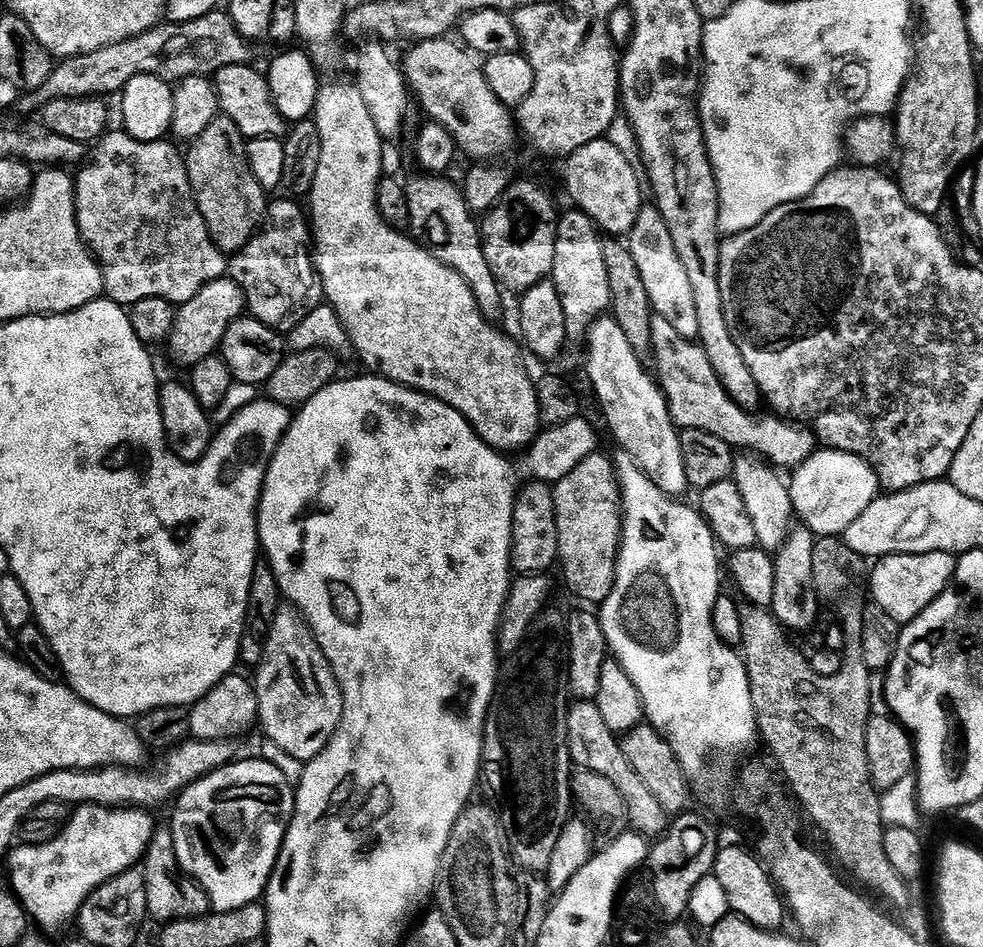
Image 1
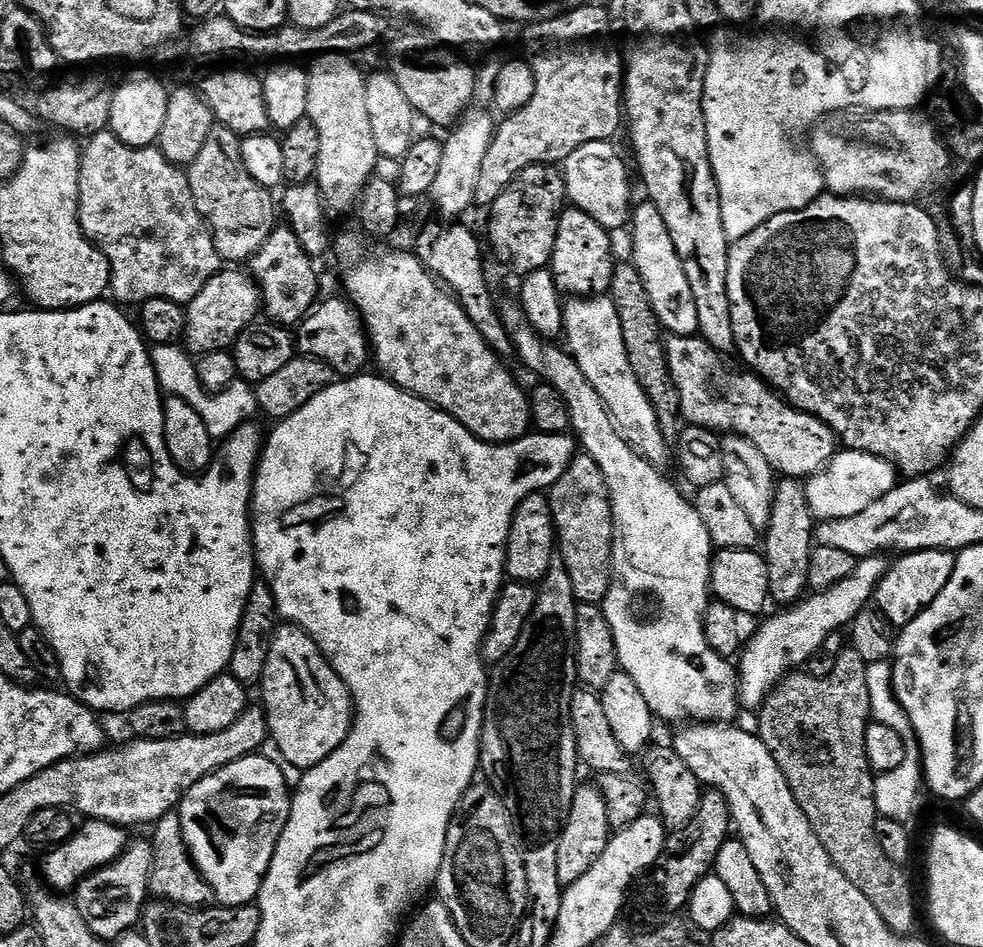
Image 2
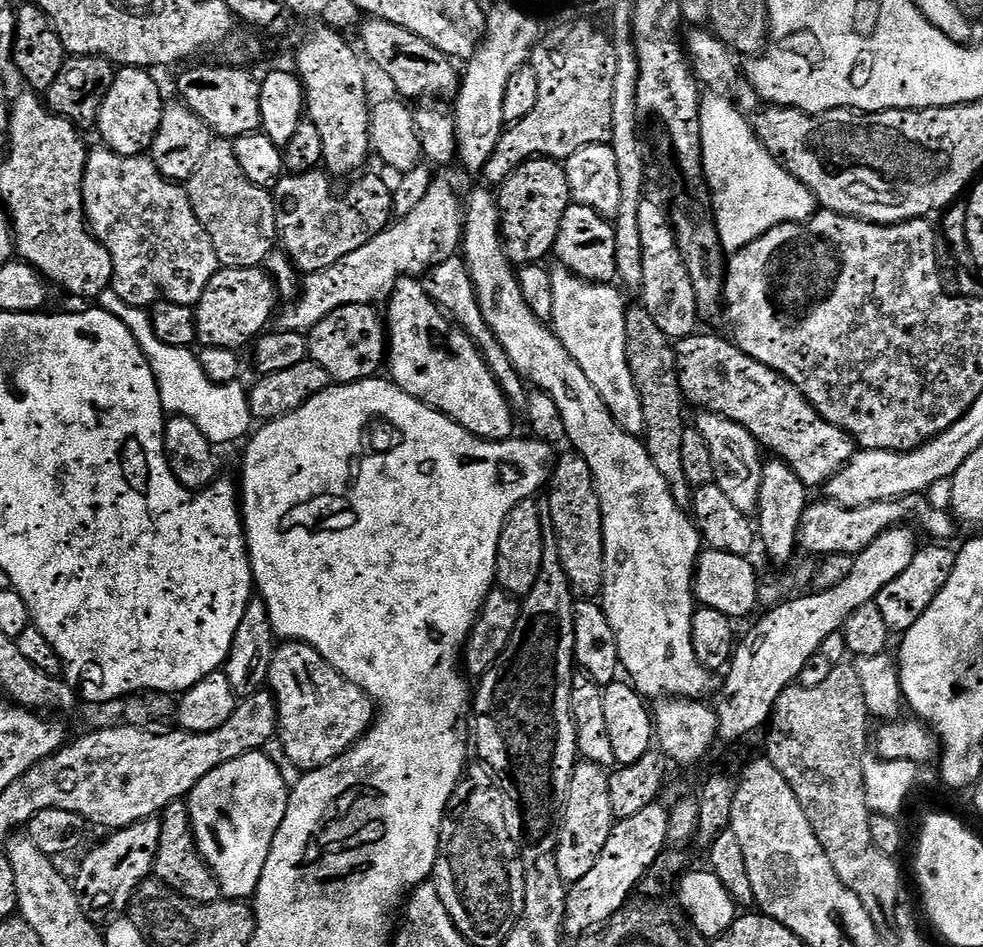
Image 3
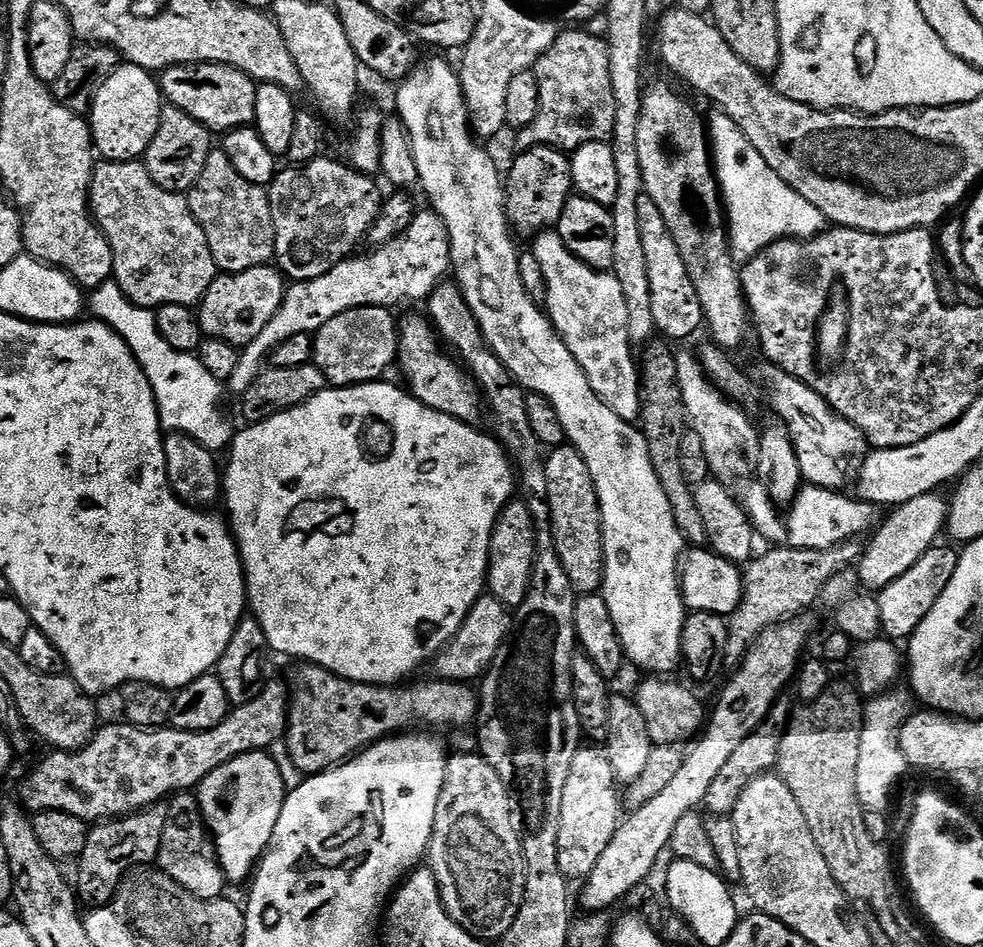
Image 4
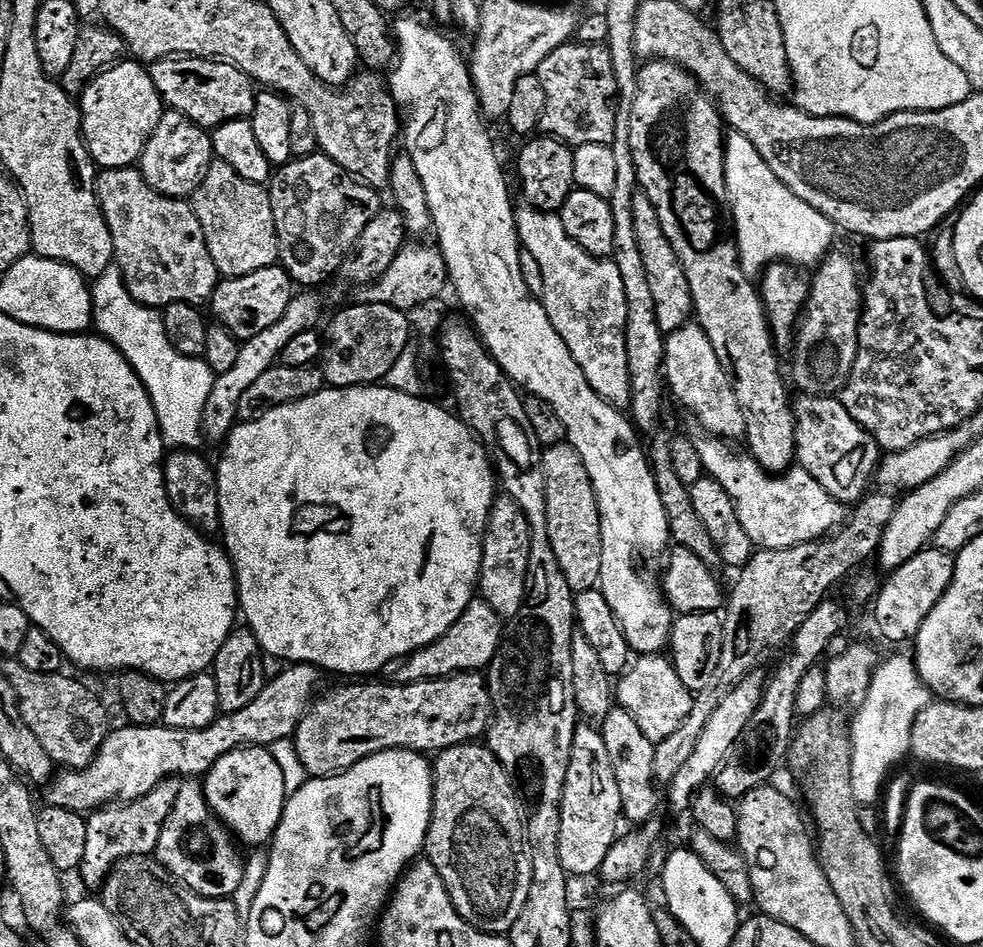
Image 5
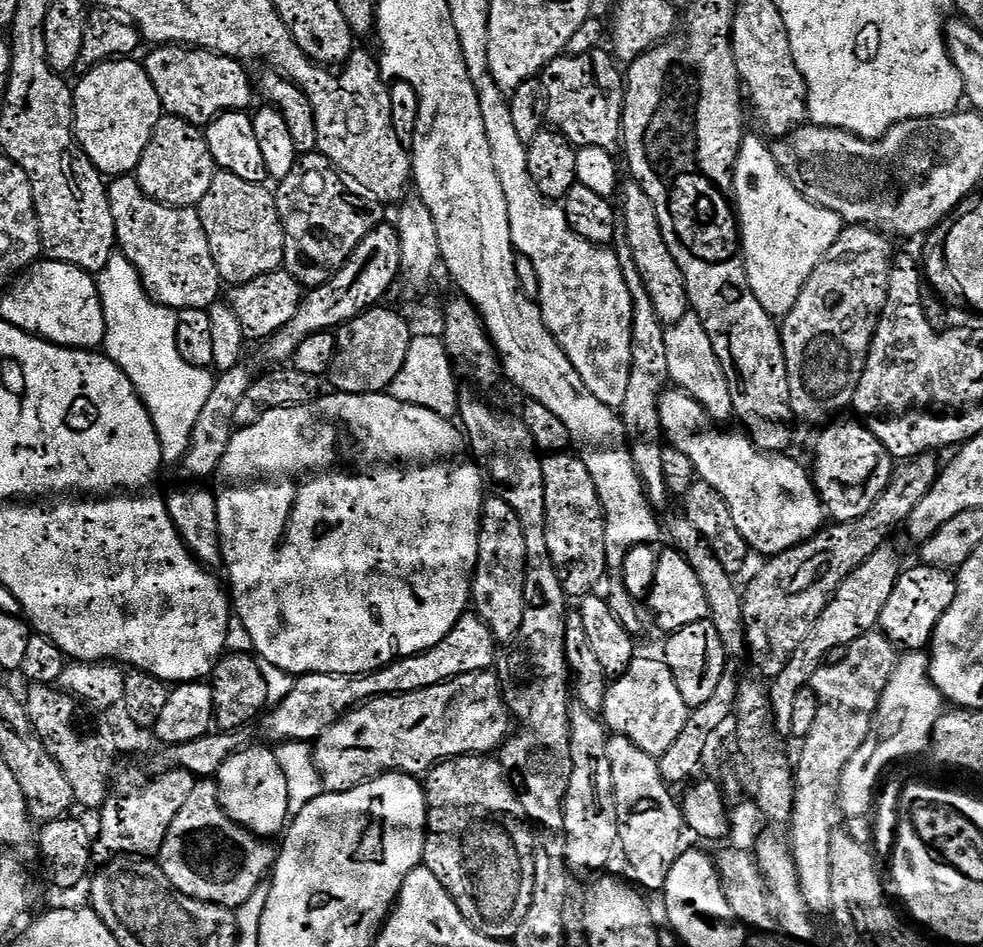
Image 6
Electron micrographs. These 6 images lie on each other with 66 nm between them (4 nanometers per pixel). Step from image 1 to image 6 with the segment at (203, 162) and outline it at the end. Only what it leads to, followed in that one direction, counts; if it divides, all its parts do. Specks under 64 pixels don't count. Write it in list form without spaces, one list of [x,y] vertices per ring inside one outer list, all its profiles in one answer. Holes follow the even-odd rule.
[[[220,170],[214,182],[210,182],[210,190],[206,190],[206,198],[202,198],[198,211],[202,218],[202,230],[206,230],[206,242],[210,242],[210,254],[214,254],[214,266],[218,266],[218,274],[225,285],[245,284],[254,278],[281,271],[284,262],[284,231],[271,187],[245,182],[243,178],[238,178],[238,174]]]

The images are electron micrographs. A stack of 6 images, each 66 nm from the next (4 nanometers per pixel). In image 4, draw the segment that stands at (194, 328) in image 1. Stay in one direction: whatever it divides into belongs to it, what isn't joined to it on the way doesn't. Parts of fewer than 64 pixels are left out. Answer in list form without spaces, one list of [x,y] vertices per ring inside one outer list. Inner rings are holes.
[[[272,266],[217,275],[198,305],[200,329],[209,340],[221,340],[237,350],[242,349],[254,342],[258,333],[270,323],[270,318],[278,314],[285,291],[285,277]]]

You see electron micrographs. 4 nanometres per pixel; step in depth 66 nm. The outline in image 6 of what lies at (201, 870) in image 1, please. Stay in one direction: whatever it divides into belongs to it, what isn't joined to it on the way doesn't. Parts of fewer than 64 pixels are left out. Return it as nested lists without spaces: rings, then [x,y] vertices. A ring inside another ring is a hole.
[[[269,747],[244,748],[241,752],[235,752],[225,756],[214,773],[220,804],[232,820],[251,829],[261,838],[272,838],[268,836],[275,832],[283,833],[290,820],[290,805],[286,774],[282,774],[282,766],[278,766],[275,751]]]

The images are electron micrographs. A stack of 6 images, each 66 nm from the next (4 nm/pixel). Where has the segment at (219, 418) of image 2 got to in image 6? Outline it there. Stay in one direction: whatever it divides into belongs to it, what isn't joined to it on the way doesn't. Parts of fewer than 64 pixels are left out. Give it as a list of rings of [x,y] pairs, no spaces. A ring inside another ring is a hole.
[[[114,254],[110,262],[98,274],[98,287],[102,314],[106,321],[106,334],[102,351],[121,368],[130,378],[134,390],[140,395],[140,400],[146,406],[150,418],[154,422],[154,430],[160,439],[160,454],[165,461],[183,461],[189,446],[189,440],[194,430],[194,422],[198,422],[198,414],[202,406],[206,406],[206,398],[210,398],[210,390],[214,383],[214,376],[207,368],[195,368],[190,362],[185,362],[182,354],[178,354],[178,346],[174,342],[174,326],[176,325],[176,312],[156,304],[148,296],[144,284],[140,280],[138,270],[122,254]]]

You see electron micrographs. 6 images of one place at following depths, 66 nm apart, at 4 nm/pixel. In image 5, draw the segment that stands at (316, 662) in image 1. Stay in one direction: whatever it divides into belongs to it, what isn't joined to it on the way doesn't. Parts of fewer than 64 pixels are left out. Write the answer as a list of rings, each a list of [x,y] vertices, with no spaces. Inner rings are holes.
[[[461,674],[459,676],[448,676],[445,680],[423,680],[422,682],[414,682],[413,684],[397,684],[395,682],[389,682],[389,684],[372,683],[376,682],[348,682],[345,683],[348,684],[345,688],[336,688],[333,692],[326,693],[324,697],[321,695],[319,698],[313,699],[308,711],[300,719],[300,725],[296,727],[294,737],[294,743],[298,750],[298,758],[302,758],[302,766],[308,771],[309,777],[323,778],[337,775],[348,768],[353,768],[355,764],[362,762],[367,756],[373,756],[379,752],[394,750],[395,748],[408,748],[412,752],[421,754],[439,754],[446,748],[479,741],[487,733],[488,725],[492,723],[492,703],[490,702],[490,694],[488,693],[488,681],[483,675]]]

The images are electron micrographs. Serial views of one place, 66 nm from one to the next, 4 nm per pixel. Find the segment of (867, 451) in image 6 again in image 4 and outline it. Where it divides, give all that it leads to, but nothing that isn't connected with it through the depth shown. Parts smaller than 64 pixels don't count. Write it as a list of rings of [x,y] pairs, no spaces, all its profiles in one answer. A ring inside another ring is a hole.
[[[775,366],[767,370],[768,404],[776,411],[775,419],[791,433],[805,481],[818,488],[847,489],[847,484],[849,487],[858,465],[866,455],[866,441],[862,430],[832,411],[811,383],[786,374]]]

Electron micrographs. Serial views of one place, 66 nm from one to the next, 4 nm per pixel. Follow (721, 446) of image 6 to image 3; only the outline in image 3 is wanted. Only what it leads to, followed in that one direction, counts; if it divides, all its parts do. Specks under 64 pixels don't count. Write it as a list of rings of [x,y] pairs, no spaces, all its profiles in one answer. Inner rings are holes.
[[[923,495],[902,496],[895,500],[883,500],[857,508],[844,508],[841,504],[823,502],[824,504],[809,503],[800,523],[799,547],[808,552],[813,552],[816,558],[823,558],[828,555],[840,553],[855,554],[870,546],[878,534],[897,526],[904,526],[909,523],[908,519],[913,516],[920,523],[919,531],[933,536],[933,541],[948,542],[948,539],[956,532],[957,521],[947,511],[935,508],[930,501],[924,500]]]

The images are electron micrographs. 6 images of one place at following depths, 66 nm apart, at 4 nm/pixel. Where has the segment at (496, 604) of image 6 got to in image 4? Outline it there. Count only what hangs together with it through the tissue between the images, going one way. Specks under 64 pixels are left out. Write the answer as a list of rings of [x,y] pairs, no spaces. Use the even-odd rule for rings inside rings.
[[[519,499],[509,500],[508,505],[500,512],[498,522],[492,531],[490,554],[488,555],[487,591],[510,610],[522,606],[532,581],[532,567],[536,561],[534,518],[530,514],[527,503],[523,499]]]

